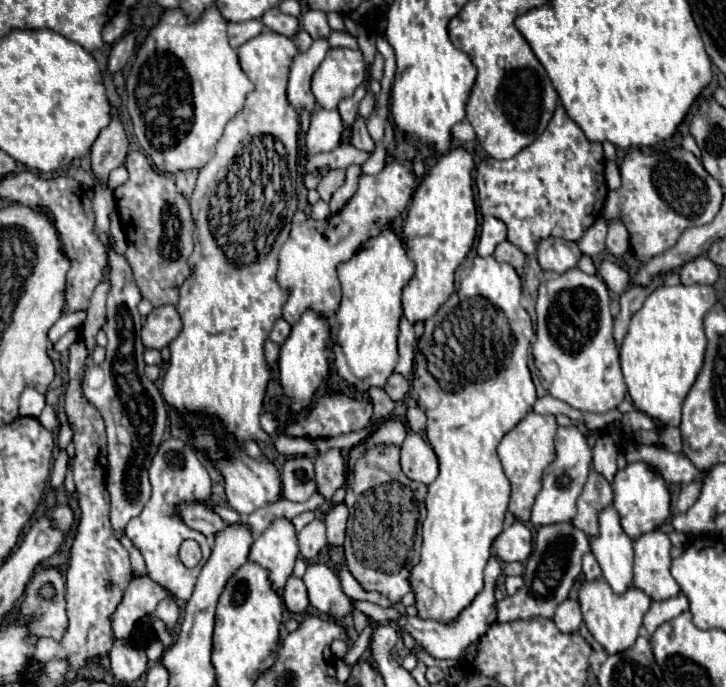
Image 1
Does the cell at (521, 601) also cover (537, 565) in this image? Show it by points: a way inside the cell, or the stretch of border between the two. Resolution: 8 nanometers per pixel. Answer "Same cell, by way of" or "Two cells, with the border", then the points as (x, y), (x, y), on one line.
Same cell, by way of (528, 581)

